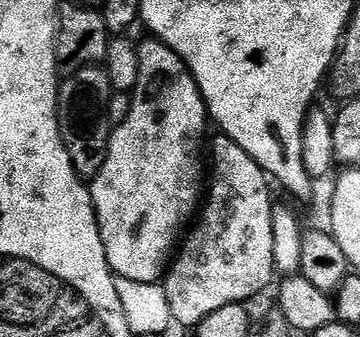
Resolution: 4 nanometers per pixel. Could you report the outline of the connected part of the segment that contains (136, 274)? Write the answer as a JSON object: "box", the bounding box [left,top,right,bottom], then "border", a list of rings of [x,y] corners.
{"box":[89,38,209,284],"border":[[[147,38],[137,49],[137,82],[129,93],[129,114],[125,122],[114,125],[105,162],[89,187],[107,265],[112,273],[133,282],[153,284],[164,275],[180,243],[181,233],[192,223],[200,207],[201,193],[205,188],[205,168],[199,165],[199,147],[202,144],[204,147],[203,131],[207,124],[209,128],[209,117],[197,82],[177,53],[154,38]]]}

